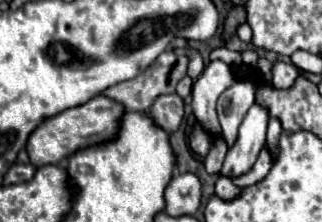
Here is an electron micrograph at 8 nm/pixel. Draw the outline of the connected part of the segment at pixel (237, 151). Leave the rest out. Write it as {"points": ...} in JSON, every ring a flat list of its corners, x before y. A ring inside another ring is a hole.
{"points":[[255,102,247,110,247,114,245,114,241,126,239,126,237,140,225,156,221,174,233,178,233,176,241,176,247,170,251,170,251,166,255,164,261,148,265,146,267,122,269,122,267,108]]}

